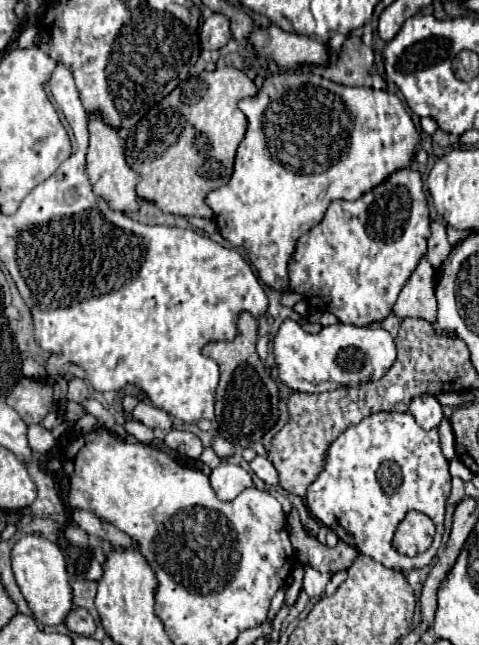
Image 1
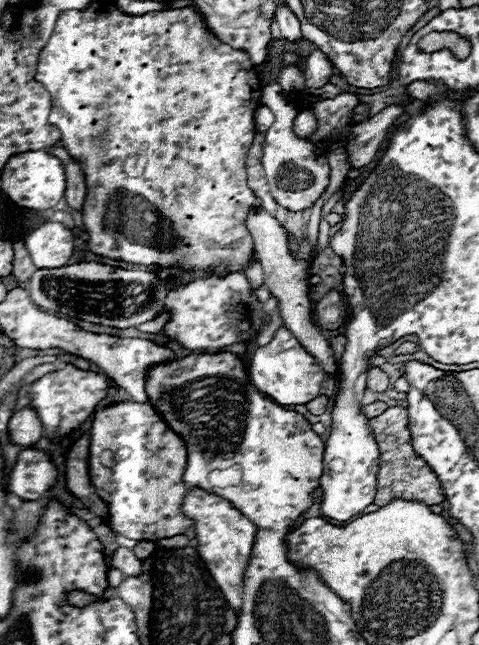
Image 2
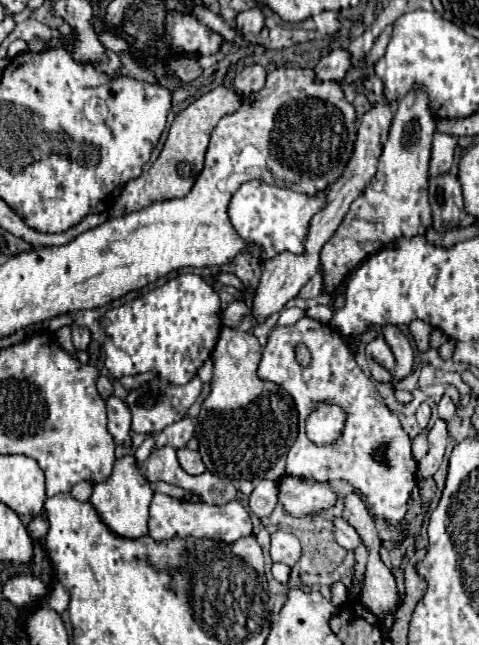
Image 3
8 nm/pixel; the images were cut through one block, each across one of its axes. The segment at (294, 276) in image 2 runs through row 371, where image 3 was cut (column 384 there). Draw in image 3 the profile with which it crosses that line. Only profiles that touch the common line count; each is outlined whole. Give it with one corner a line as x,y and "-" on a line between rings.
384,324
382,326
382,336
396,356
394,376
398,380
402,380
404,376
408,376
412,372
412,364
414,364
414,348
410,346
410,338
394,324

